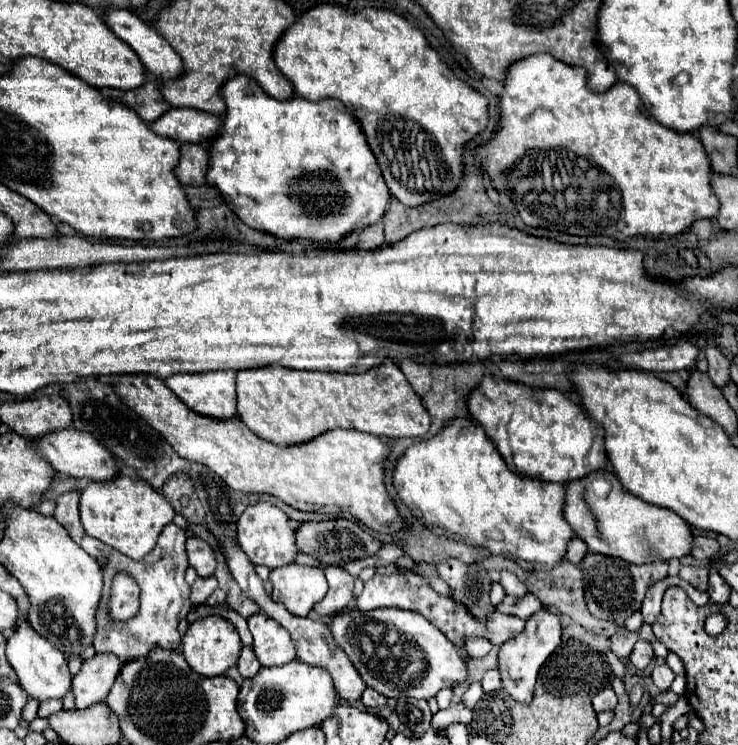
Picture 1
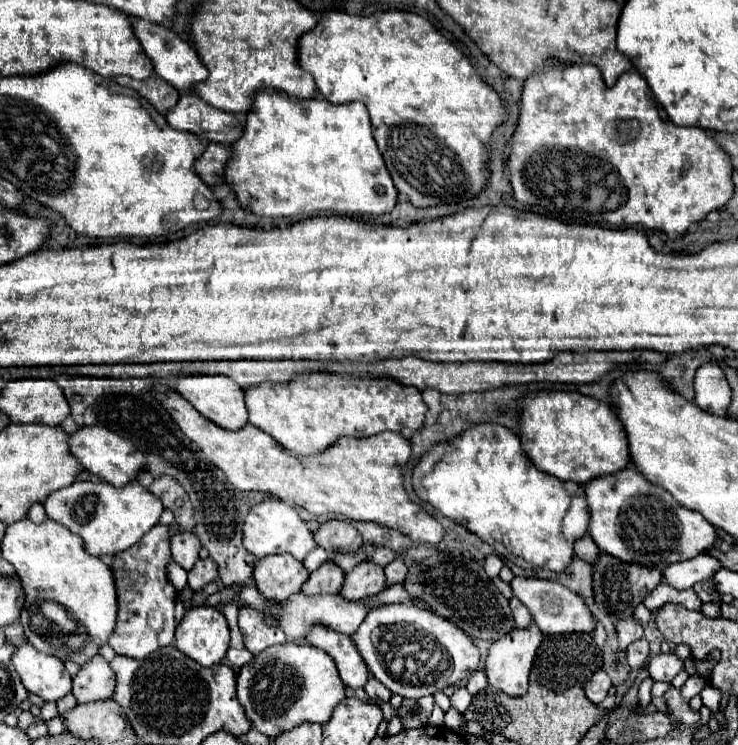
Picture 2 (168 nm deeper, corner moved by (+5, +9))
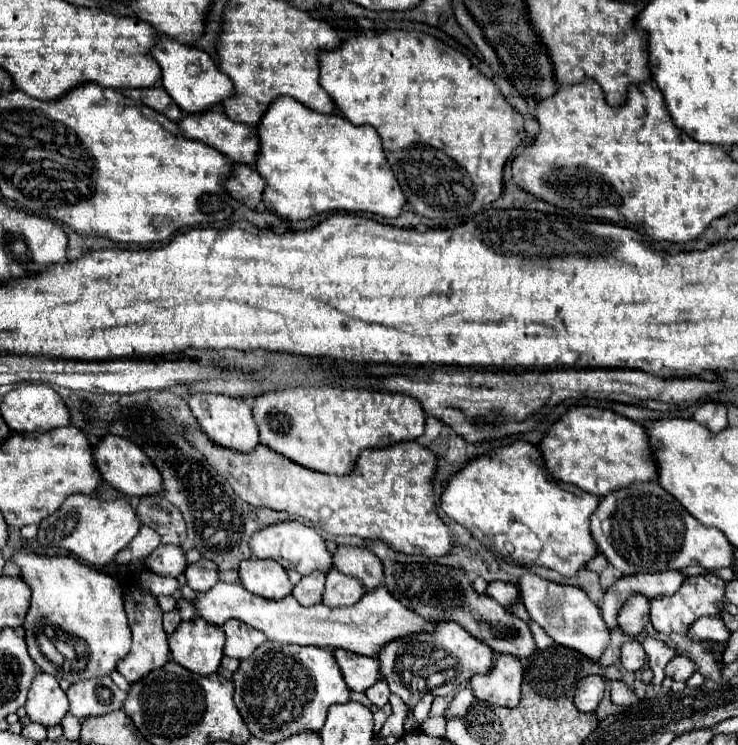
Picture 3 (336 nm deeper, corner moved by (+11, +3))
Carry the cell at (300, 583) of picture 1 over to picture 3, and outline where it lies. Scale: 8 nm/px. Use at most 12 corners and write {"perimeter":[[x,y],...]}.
{"perimeter":[[258,557],[240,563],[250,593],[282,599],[292,583],[280,563]]}

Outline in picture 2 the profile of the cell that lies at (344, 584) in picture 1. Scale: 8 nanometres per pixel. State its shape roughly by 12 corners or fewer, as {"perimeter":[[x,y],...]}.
{"perimeter":[[326,561],[302,587],[308,597],[338,595],[344,571]]}

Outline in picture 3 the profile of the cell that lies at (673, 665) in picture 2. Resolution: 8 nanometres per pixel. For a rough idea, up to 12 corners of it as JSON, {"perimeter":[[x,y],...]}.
{"perimeter":[[678,655],[666,665],[674,681],[688,681],[696,665]]}

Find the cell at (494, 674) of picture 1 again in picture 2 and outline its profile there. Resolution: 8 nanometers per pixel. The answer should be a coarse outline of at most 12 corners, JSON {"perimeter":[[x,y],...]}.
{"perimeter":[[474,671],[466,689],[474,695],[488,685],[484,671]]}

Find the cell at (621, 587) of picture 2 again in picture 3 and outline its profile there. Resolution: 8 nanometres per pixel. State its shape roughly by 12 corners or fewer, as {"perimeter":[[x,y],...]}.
{"perimeter":[[634,595],[618,615],[618,627],[636,637],[648,623],[648,599]]}

